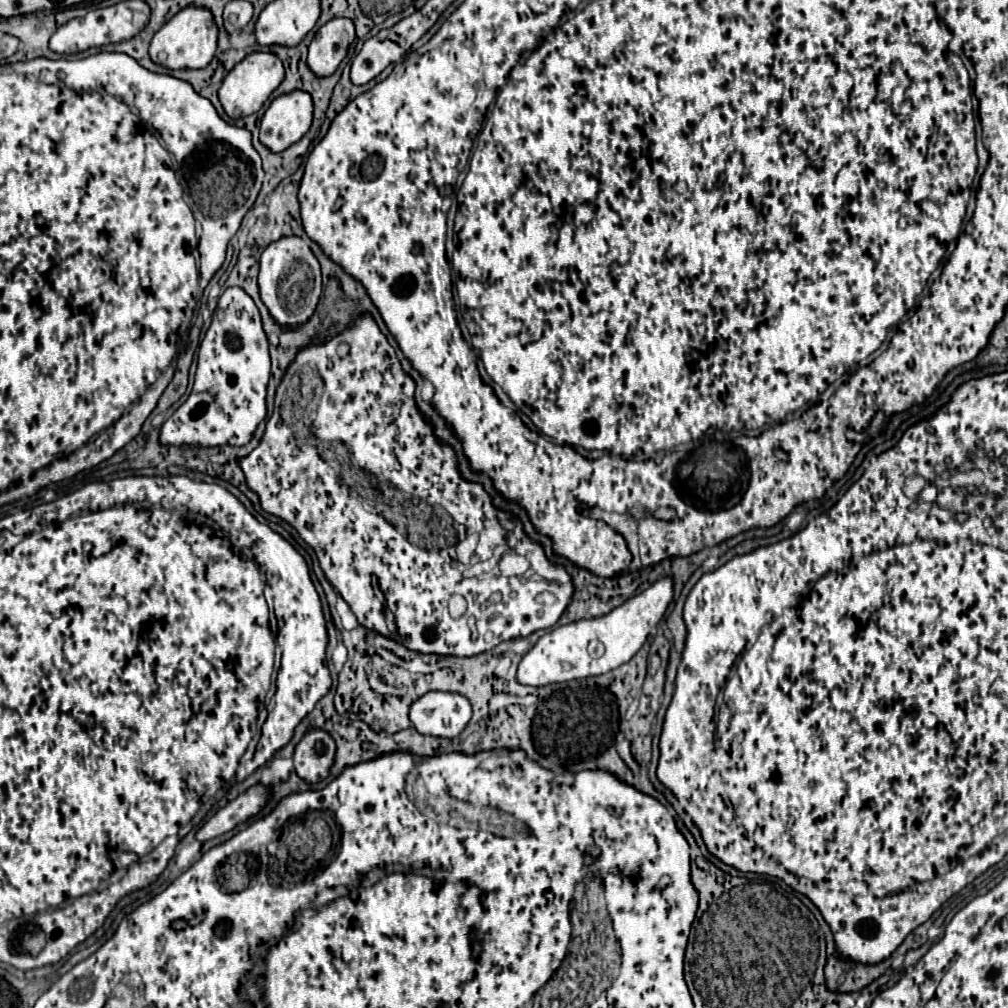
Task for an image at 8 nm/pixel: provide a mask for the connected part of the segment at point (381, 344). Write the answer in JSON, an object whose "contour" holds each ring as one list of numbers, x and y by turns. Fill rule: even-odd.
{"contour":[[357,313,357,321,353,321,353,325,349,325,349,329,343,329,339,335,335,335,329,341,325,341,323,345,315,345,315,343,305,345,297,353,293,363,287,367,282,382,276,390,273,417,267,421,265,435,259,441,259,445,255,447,255,451,251,451,247,457,241,459,241,469,245,473,247,487,259,495,263,511,267,511,271,515,277,515,277,517,285,519,287,523,291,523,299,531,299,535,313,547,325,577,335,587,335,591,349,603,349,607,355,613,357,621,369,631,375,631,375,633,379,633,379,635,383,635,387,639,395,639,397,643,401,643,409,651,435,653,435,655,455,655,455,657,473,657,473,655,491,651,495,645,499,645,503,641,517,639,517,637,527,637,527,635,531,635,531,633,535,633,539,629,553,627,561,619,561,615,565,613,569,603,573,601,573,595,575,595,573,577,567,573,567,569,563,565,555,565,555,563,551,563,545,557,543,545,535,543,533,539,527,537,527,533,523,531,523,523,517,517,515,519,511,517,511,521,505,521,505,527,501,525,503,511,493,505,493,501,491,501,489,493,483,489,483,485,463,479,459,469,457,469,457,459,455,459,453,447,441,445,439,439,433,435,433,427,427,421,419,421,419,419,425,419,425,417,421,415,413,393,415,393,415,381,401,369,401,363,399,363,399,359,395,355,395,349,387,343,387,337,381,333,381,329,375,323,373,315,371,313],[309,369,317,369,317,375,321,377,321,383,311,383,309,385],[309,391,321,395,321,399,317,399,315,403,309,403],[471,533,479,533,479,545,477,545,477,551,475,551,475,557,473,557,471,563,475,563,475,559,477,561,485,561,485,559,479,559,481,543,489,551,493,551,497,545,509,545,509,549,513,549,515,553,525,555,529,559,531,569,527,571,527,575,535,575,535,577,503,577,503,575,499,575,499,569,495,567,493,571,479,575,479,579,477,577,475,579,463,579,461,571,467,569,467,565,449,565,449,551,445,551,445,549,455,547,461,539,465,539],[455,593,463,595,467,599,467,603,469,603,467,613,461,619,457,619,457,621,451,619,449,611,447,611,447,603,449,603,451,595,455,595],[541,593,551,593,555,599,535,599]]}

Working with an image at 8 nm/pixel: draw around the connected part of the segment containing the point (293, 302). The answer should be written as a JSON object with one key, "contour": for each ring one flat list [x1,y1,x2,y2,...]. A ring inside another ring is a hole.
{"contour":[[281,237,263,251,259,271,259,293,263,303,269,307,271,317,279,325,299,325,313,315,321,295,321,269,311,247,301,237]]}

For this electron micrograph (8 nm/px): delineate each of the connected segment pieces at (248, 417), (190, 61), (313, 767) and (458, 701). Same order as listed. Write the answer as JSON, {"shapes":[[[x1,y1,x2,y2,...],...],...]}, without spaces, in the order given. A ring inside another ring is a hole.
{"shapes":[[[229,287,217,303,217,309,213,313,211,327,205,333,205,339,199,345,199,363,197,363,197,373,195,373,195,385,189,395,189,399,163,423,161,427,161,443,163,445,203,445,203,447,213,447,213,445,245,445,255,427,261,423,261,419,267,413,265,407,265,393,267,393,267,381,271,373,271,363,269,363,269,343,267,335,263,331,263,321,261,313,255,305,255,301,241,289,241,287],[227,335,237,335,241,339,241,349,231,351,227,347]],[[189,5,175,13,151,39,149,55,155,63,161,63,169,69,201,69,207,67,217,51,219,27,215,25,211,9]],[[309,729,295,747,293,765,299,777,309,783,317,783,327,777,335,757,335,741,323,729]],[[429,691,413,701,409,721,421,735,455,737,471,719,467,697,449,691]]]}

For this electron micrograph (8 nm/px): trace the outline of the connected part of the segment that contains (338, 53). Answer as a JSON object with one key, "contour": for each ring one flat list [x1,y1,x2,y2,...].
{"contour":[[337,17,319,27,315,39,309,45,307,65,319,77,335,73,339,63,345,59,349,45,355,39,355,25,351,19]]}

